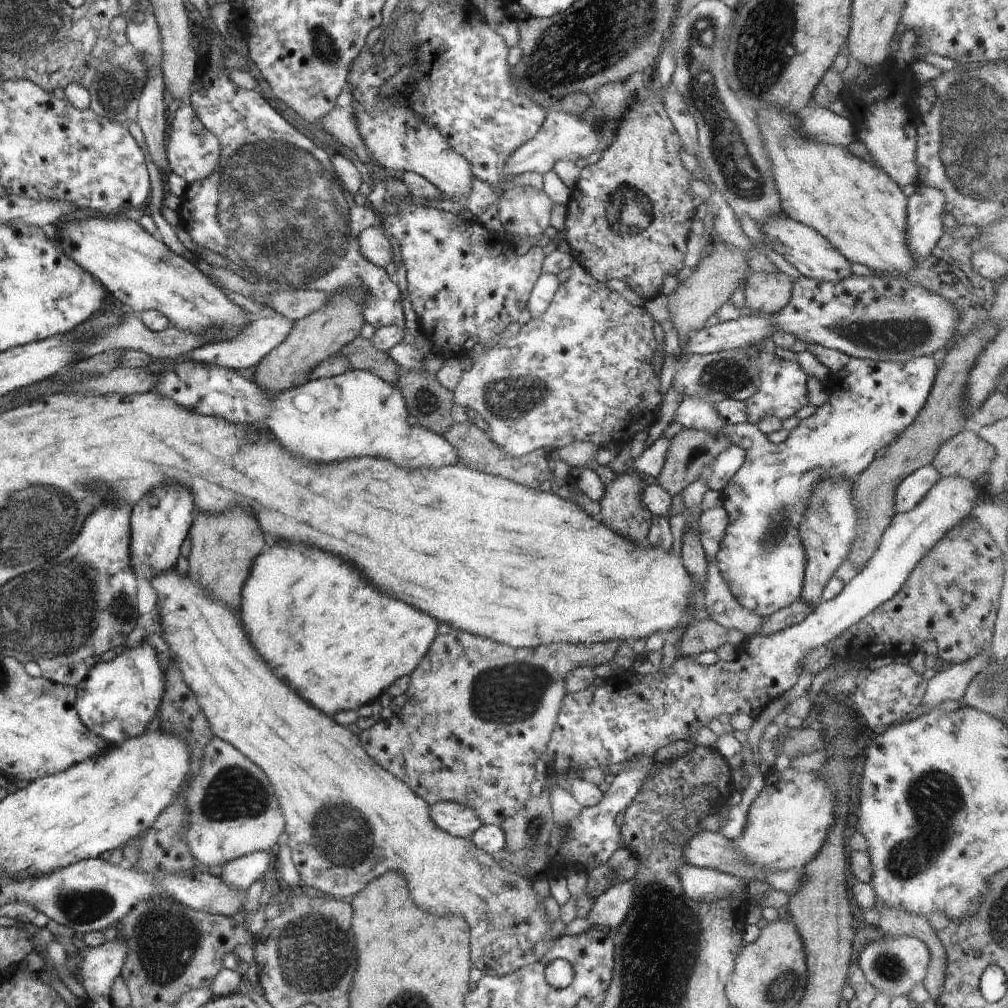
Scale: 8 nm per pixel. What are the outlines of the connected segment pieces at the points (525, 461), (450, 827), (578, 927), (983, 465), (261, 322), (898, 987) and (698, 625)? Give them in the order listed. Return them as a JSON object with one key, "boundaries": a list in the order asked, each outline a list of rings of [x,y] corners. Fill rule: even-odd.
{"boundaries":[[[[474,422],[453,423],[444,432],[443,437],[454,446],[456,452],[458,452],[459,463],[465,467],[492,475],[500,475],[512,482],[517,482],[522,486],[528,486],[528,488],[533,488],[534,490],[554,476],[552,470],[550,470],[550,466],[548,466],[550,457],[543,449],[533,450],[528,454],[513,457],[511,454],[506,454],[504,448],[500,448],[495,443],[491,433],[483,431]]],[[[437,802],[430,805],[430,818],[440,830],[452,836],[471,839],[483,824],[470,806],[455,802]]],[[[617,880],[596,898],[586,917],[577,916],[567,924],[565,934],[576,935],[592,928],[612,932],[626,920],[634,904],[634,880]]],[[[963,431],[942,444],[931,465],[941,477],[955,475],[976,483],[985,480],[994,458],[994,448],[986,440]]],[[[277,313],[276,316],[268,316],[268,318],[260,315],[234,338],[230,340],[220,340],[213,343],[206,343],[204,346],[191,351],[186,356],[192,362],[198,364],[207,364],[208,366],[220,366],[230,370],[244,370],[252,366],[256,366],[262,358],[270,354],[285,338],[290,334],[294,326],[293,320],[288,320],[285,316]]],[[[916,937],[886,938],[867,945],[859,954],[859,968],[867,982],[873,984],[876,990],[889,993],[891,997],[897,995],[909,996],[915,983],[920,983],[927,974],[927,964],[930,963],[930,954],[927,945]]],[[[704,616],[688,626],[678,650],[682,652],[682,656],[688,657],[708,650],[715,651],[723,644],[728,643],[727,634],[728,630],[724,626],[720,626],[718,622]]]]}

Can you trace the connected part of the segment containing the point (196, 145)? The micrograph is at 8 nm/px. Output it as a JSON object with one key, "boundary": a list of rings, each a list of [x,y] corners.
{"boundary":[[[177,104],[175,113],[171,115],[170,122],[172,130],[169,132],[168,146],[166,146],[166,156],[168,170],[184,178],[189,184],[202,180],[218,170],[220,162],[220,142],[210,130],[206,130],[202,122],[194,114],[194,108],[188,104]]]}

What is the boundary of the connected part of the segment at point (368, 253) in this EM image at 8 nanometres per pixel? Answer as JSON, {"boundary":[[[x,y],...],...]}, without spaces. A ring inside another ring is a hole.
{"boundary":[[[368,227],[358,236],[360,254],[376,266],[385,269],[392,260],[392,246],[382,227]]]}

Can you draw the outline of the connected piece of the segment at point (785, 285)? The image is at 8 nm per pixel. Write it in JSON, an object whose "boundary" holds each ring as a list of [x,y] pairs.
{"boundary":[[[752,271],[745,286],[745,303],[758,314],[780,312],[791,298],[793,280],[786,273]]]}

